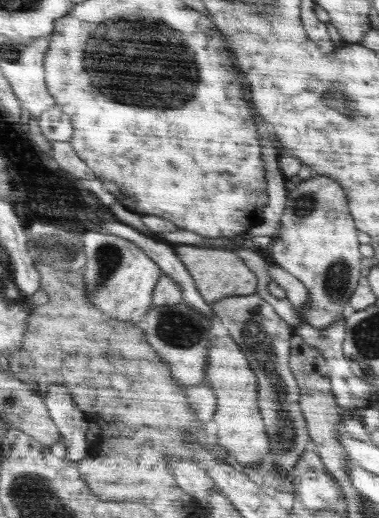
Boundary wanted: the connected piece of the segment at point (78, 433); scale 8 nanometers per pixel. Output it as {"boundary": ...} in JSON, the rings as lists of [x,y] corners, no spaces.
{"boundary":[[[53,384],[47,391],[47,396],[43,398],[52,420],[56,422],[64,437],[68,449],[64,459],[68,462],[79,462],[87,457],[89,444],[86,437],[90,435],[89,419],[75,405],[67,386]]]}

